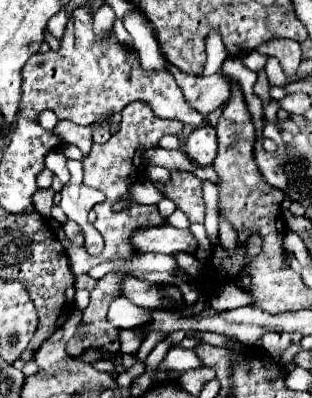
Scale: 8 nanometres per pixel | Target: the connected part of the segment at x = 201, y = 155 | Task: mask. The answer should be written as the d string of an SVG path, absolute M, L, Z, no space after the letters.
M202 125L194 129L186 141L184 151L198 165L212 165L216 157L216 129L212 125Z

